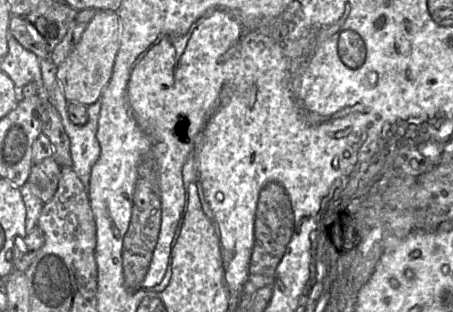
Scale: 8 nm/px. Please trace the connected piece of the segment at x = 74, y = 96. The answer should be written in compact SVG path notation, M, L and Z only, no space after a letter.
M96 11L80 42L57 67L56 76L69 102L89 106L99 100L113 73L120 47L120 19L117 12Z

